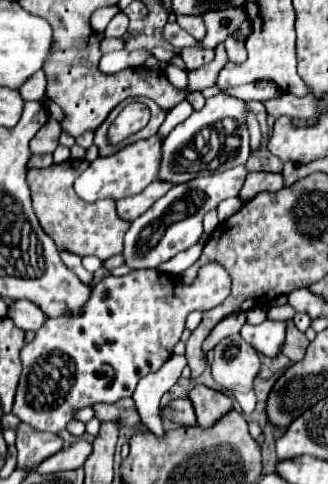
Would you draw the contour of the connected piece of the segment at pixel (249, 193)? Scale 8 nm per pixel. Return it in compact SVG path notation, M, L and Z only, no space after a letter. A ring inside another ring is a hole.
M264 171L248 173L238 197L242 199L242 203L246 203L246 201L254 199L262 191L280 191L280 189L282 189L282 175L264 173Z

